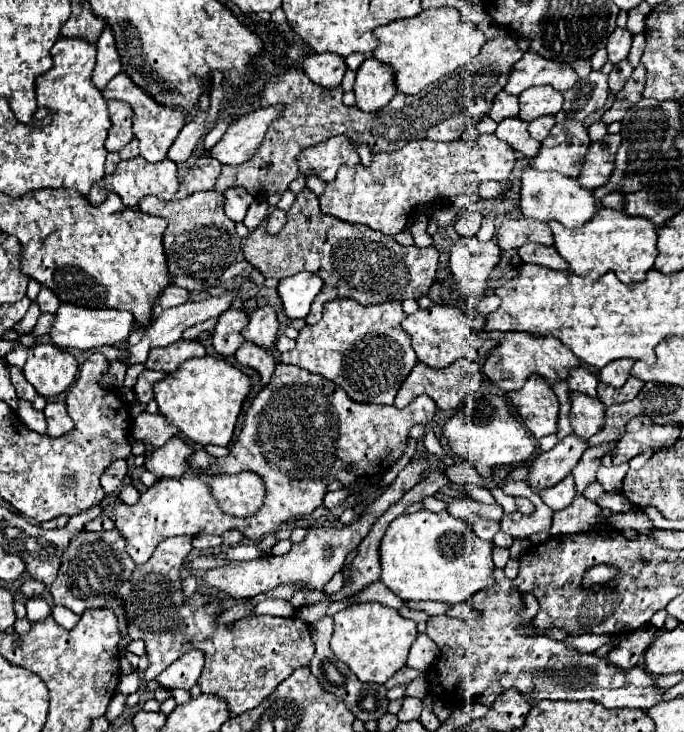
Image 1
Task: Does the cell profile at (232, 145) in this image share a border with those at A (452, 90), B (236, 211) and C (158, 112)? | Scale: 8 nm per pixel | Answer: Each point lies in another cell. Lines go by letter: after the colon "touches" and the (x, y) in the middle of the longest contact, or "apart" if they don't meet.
A: touches (263, 136)
B: apart
C: apart

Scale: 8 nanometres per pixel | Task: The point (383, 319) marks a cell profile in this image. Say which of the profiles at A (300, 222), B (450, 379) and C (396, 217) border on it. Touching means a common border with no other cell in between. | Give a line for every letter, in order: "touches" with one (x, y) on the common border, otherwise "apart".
A: touches (359, 301)
B: touches (403, 382)
C: apart

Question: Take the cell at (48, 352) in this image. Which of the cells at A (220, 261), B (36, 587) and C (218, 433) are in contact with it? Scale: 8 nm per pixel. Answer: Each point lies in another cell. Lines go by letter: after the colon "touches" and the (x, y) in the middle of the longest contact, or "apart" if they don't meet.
A: apart
B: apart
C: apart

